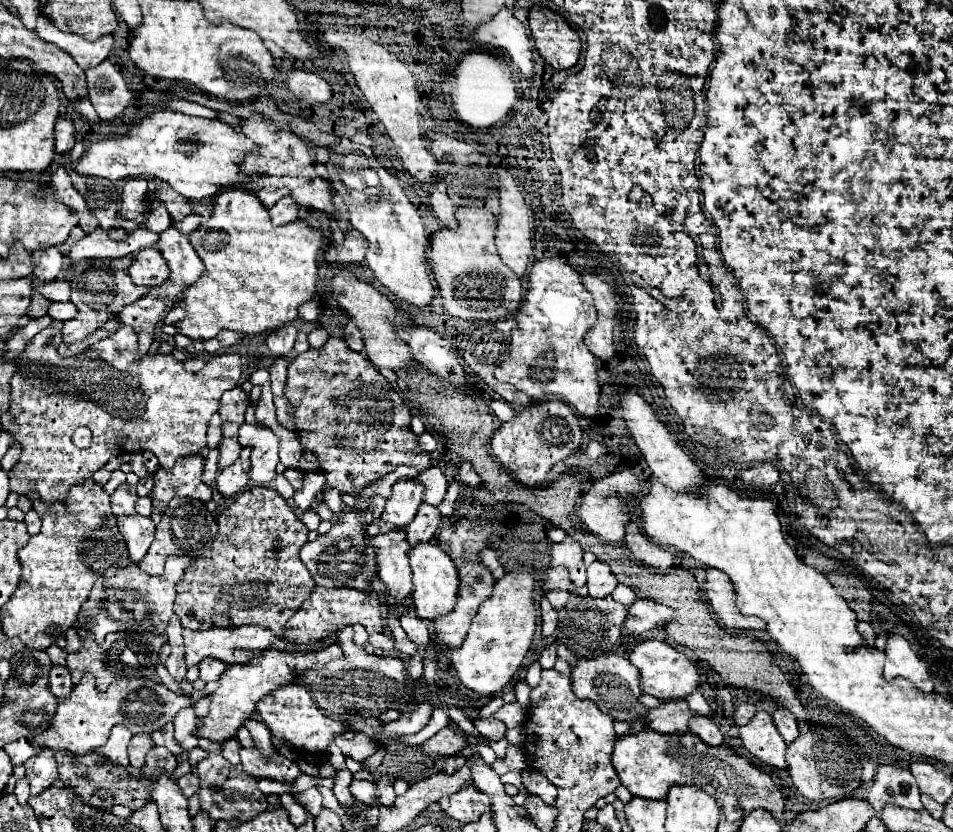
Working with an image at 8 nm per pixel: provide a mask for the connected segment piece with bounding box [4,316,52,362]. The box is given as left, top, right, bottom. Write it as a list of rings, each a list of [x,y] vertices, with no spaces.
[[[44,316],[44,318],[38,318],[38,320],[30,320],[26,326],[18,328],[18,330],[6,340],[4,360],[6,360],[6,362],[12,362],[12,360],[24,350],[24,346],[26,346],[42,328],[48,328],[50,324],[52,324],[52,318],[50,318],[50,316]]]

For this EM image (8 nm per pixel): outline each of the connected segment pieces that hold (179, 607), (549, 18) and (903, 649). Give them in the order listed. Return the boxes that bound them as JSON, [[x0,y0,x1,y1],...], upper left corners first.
[[174,488,314,636],[528,6,580,70],[884,634,934,694]]

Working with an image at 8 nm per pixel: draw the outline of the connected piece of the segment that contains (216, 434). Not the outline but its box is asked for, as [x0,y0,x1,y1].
[208,414,222,448]

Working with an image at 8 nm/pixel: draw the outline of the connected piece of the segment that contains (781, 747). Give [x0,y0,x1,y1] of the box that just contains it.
[740,710,786,768]

